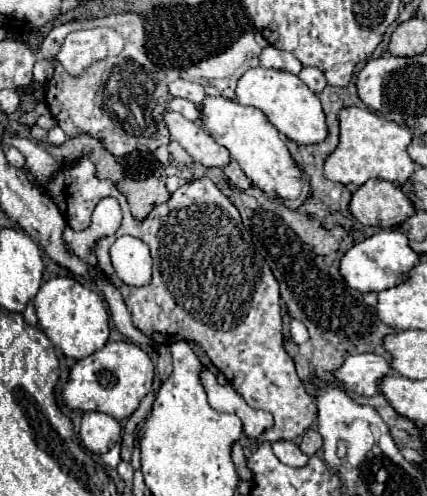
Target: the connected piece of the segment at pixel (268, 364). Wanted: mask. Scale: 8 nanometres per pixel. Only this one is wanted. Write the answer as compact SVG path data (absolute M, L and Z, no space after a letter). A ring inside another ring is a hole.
M88 156L56 172L46 186L46 194L58 204L74 230L84 230L90 224L94 206L102 198L116 198L122 208L122 226L114 236L98 240L94 252L102 272L124 294L134 326L156 344L160 344L160 338L168 344L176 340L196 342L252 408L268 410L274 416L272 430L262 434L264 440L294 440L310 428L316 418L316 404L306 394L282 344L278 280L266 260L256 258L236 206L210 178L186 182L142 222L132 218L124 194L110 180L96 178L96 168ZM124 234L136 236L150 246L152 280L148 286L124 284L110 264L108 250Z

